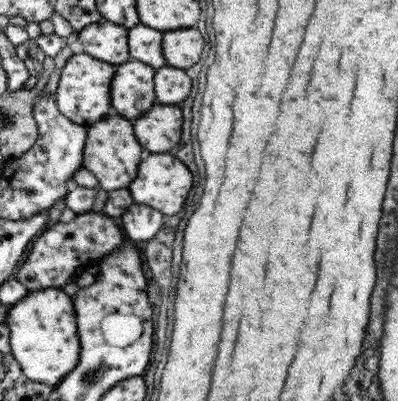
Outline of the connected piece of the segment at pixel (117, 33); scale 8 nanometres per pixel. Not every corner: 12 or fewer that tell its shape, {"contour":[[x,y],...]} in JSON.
{"contour":[[102,20],[78,33],[84,53],[130,60],[128,30]]}

